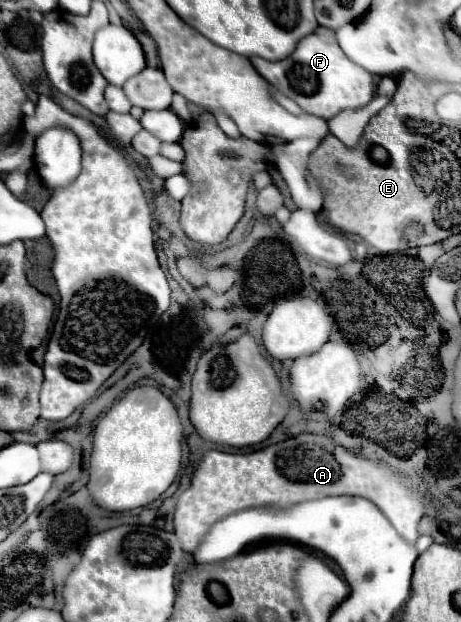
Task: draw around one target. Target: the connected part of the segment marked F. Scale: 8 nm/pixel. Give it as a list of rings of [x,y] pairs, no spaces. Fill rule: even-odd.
[[[322,26],[316,28],[314,34],[302,38],[298,48],[288,58],[268,62],[254,56],[250,62],[270,84],[274,84],[274,88],[278,88],[278,92],[292,98],[300,108],[304,108],[304,112],[324,120],[330,120],[340,110],[356,110],[366,106],[376,90],[374,78],[342,54],[334,38],[334,30]]]

